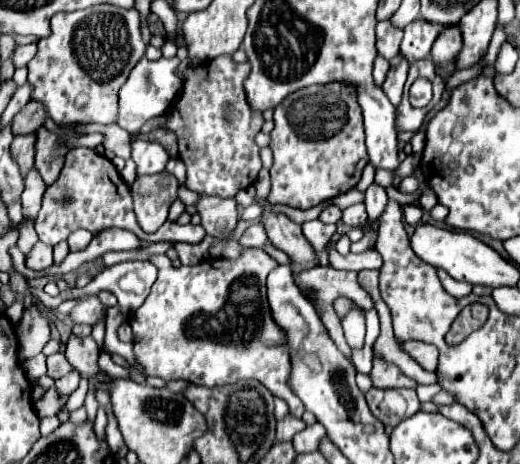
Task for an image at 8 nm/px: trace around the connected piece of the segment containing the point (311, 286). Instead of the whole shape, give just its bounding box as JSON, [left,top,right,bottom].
[294,266,374,358]

